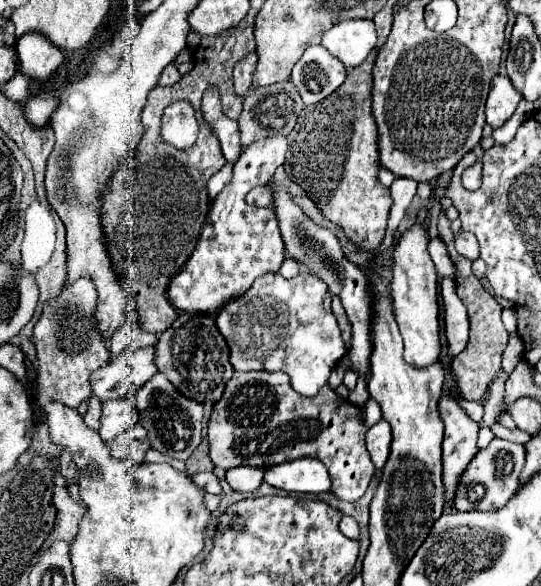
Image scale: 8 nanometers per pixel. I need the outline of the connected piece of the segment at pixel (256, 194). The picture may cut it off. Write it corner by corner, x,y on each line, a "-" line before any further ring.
259,185
255,189
251,189
245,197
245,201
249,205
255,205
255,207
269,207
269,209
275,209
275,205
271,205
271,189
269,185

